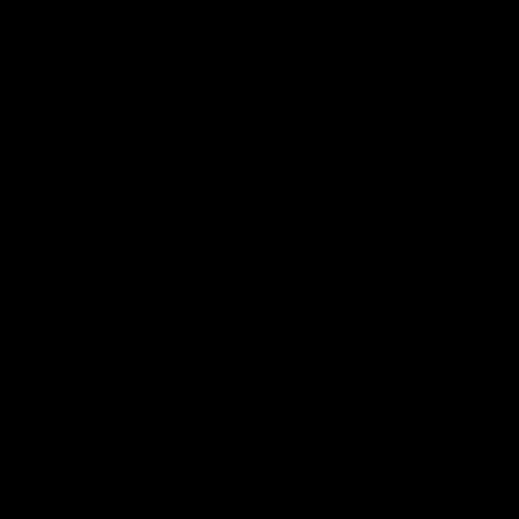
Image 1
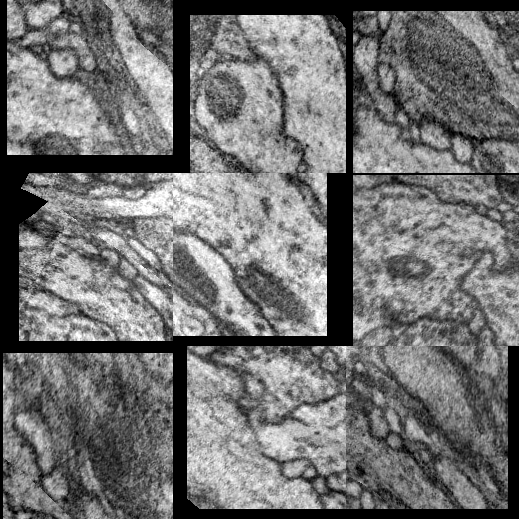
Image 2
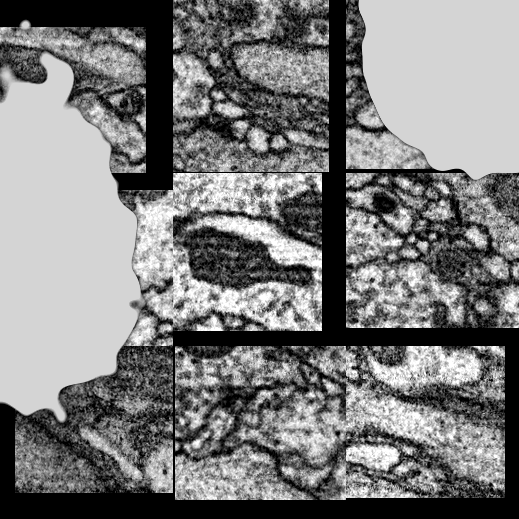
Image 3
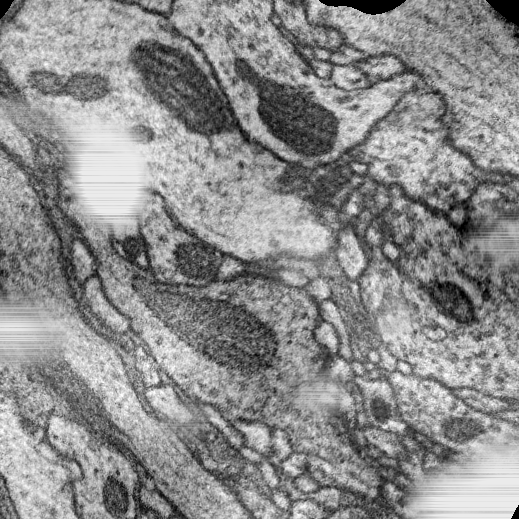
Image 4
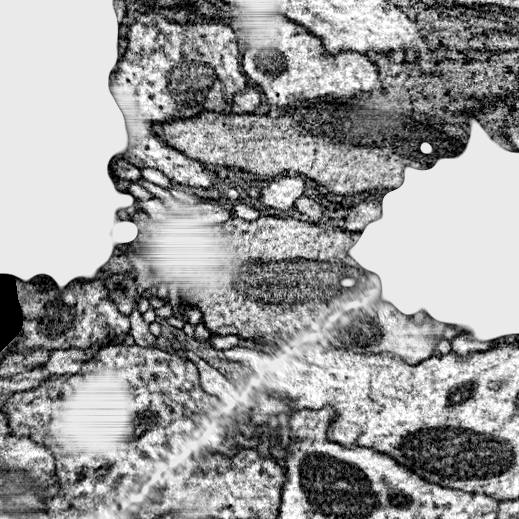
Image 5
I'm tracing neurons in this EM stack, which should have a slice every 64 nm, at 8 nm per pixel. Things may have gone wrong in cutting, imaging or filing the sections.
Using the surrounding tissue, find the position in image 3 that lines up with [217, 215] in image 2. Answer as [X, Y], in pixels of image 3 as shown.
[219, 184]

